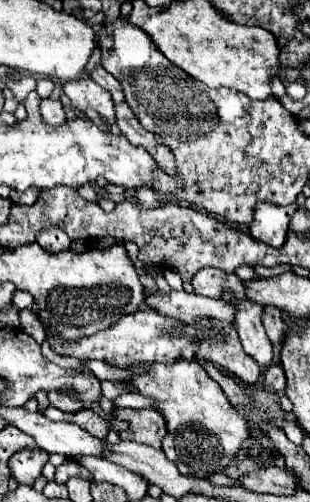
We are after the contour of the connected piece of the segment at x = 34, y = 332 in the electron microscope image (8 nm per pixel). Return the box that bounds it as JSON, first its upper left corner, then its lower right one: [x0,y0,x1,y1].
[19,310,45,344]

